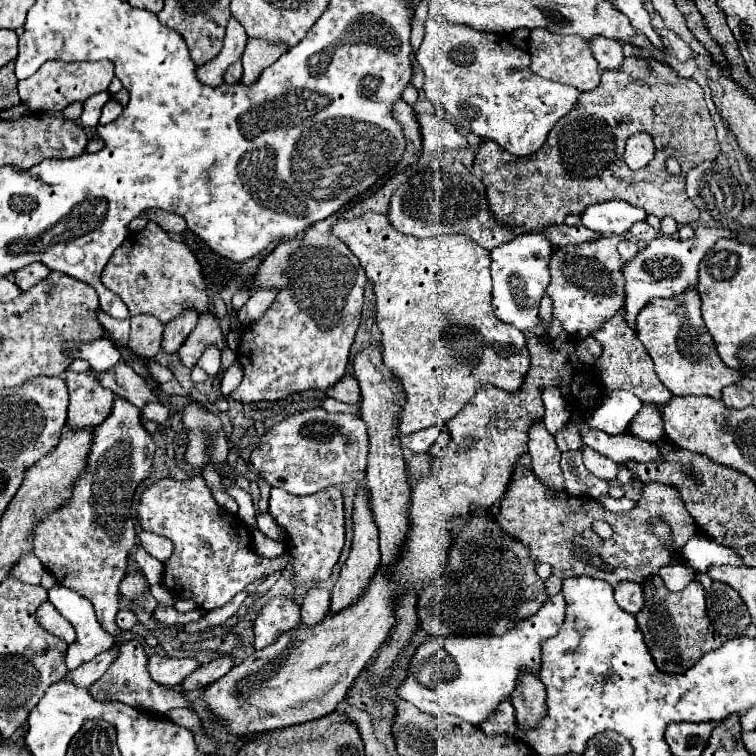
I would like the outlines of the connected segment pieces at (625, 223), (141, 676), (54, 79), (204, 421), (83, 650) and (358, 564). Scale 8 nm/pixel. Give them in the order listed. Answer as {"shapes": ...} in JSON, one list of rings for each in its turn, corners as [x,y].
{"shapes":[[[[605,201],[599,205],[589,205],[581,221],[585,227],[609,235],[609,233],[625,233],[637,221],[645,221],[645,211],[637,209],[625,201]]],[[[137,639],[117,641],[115,649],[117,649],[117,659],[109,665],[105,675],[101,675],[89,687],[89,693],[93,695],[95,701],[105,701],[105,703],[119,701],[119,703],[125,703],[129,707],[137,707],[139,711],[155,711],[155,713],[163,713],[163,715],[173,707],[187,707],[187,709],[191,707],[191,701],[183,693],[179,693],[175,689],[167,691],[167,687],[161,687],[149,679],[149,673],[145,667],[147,655],[145,655],[141,641],[137,641]]],[[[108,60],[95,63],[65,63],[65,61],[47,61],[41,69],[29,79],[19,81],[21,103],[33,111],[55,111],[61,113],[73,101],[85,101],[99,91],[107,91],[113,79],[113,63]]],[[[173,395],[171,405],[175,411],[185,411],[185,429],[189,433],[189,447],[185,453],[187,463],[201,469],[211,461],[219,469],[229,453],[219,417],[179,395]]],[[[51,587],[51,603],[55,609],[73,623],[77,631],[77,643],[67,649],[67,667],[77,667],[81,663],[87,663],[101,651],[109,651],[113,647],[115,639],[99,625],[97,615],[93,611],[93,605],[77,595],[75,591],[67,591],[67,587]]],[[[359,487],[355,501],[353,501],[353,543],[351,543],[351,555],[345,561],[345,565],[341,567],[339,579],[331,591],[331,609],[345,609],[349,607],[349,603],[357,601],[361,591],[371,583],[377,567],[381,563],[381,553],[379,553],[379,529],[373,521],[373,513],[371,513],[371,499],[369,499],[369,491],[367,487]]]]}

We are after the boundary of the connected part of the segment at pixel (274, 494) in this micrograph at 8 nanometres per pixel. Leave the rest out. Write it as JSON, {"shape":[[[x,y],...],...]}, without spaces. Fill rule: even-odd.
{"shape":[[[274,487],[270,492],[268,512],[289,533],[289,543],[285,549],[293,557],[293,585],[307,587],[327,581],[345,543],[341,489],[327,487],[313,495],[293,495]]]}

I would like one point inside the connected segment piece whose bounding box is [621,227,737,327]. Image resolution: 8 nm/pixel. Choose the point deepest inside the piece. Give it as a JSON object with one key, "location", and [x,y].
{"location":[666,266]}

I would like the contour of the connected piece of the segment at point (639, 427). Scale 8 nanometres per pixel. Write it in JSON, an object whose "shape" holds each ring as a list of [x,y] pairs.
{"shape":[[[643,403],[641,411],[629,421],[627,431],[639,439],[645,439],[649,443],[657,443],[665,437],[663,431],[663,419],[661,411],[653,403]]]}

